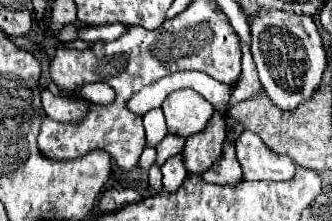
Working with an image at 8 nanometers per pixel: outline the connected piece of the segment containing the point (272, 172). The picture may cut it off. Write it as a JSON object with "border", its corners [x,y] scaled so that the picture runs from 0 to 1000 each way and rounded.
{"border":[[[750,588],[708,633],[708,670],[738,814],[870,814],[889,787],[889,742],[870,706],[828,706]]]}

